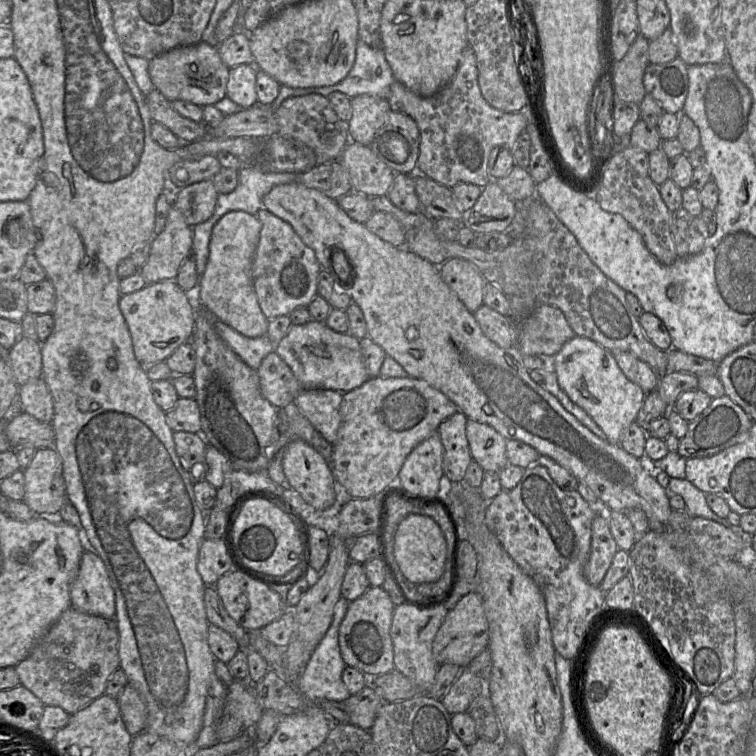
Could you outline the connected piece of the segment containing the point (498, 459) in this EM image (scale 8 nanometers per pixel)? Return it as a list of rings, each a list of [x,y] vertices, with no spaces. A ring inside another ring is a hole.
[[[468,419],[466,437],[472,459],[484,472],[500,473],[509,465],[507,440],[493,427]]]

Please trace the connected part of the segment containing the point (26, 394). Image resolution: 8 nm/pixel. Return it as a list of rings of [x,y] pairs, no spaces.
[[[42,377],[20,386],[18,396],[23,406],[23,412],[43,423],[52,422],[54,414],[53,399]]]

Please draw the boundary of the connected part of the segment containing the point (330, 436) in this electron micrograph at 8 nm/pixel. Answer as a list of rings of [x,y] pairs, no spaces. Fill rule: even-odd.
[[[302,388],[294,401],[301,414],[330,444],[337,439],[342,397],[335,390]]]

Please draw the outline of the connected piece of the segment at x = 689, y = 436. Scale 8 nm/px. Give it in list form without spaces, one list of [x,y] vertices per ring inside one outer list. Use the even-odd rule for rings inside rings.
[[[727,395],[713,398],[709,406],[689,422],[688,431],[680,439],[676,452],[685,459],[713,456],[745,440],[753,422],[750,416]]]

